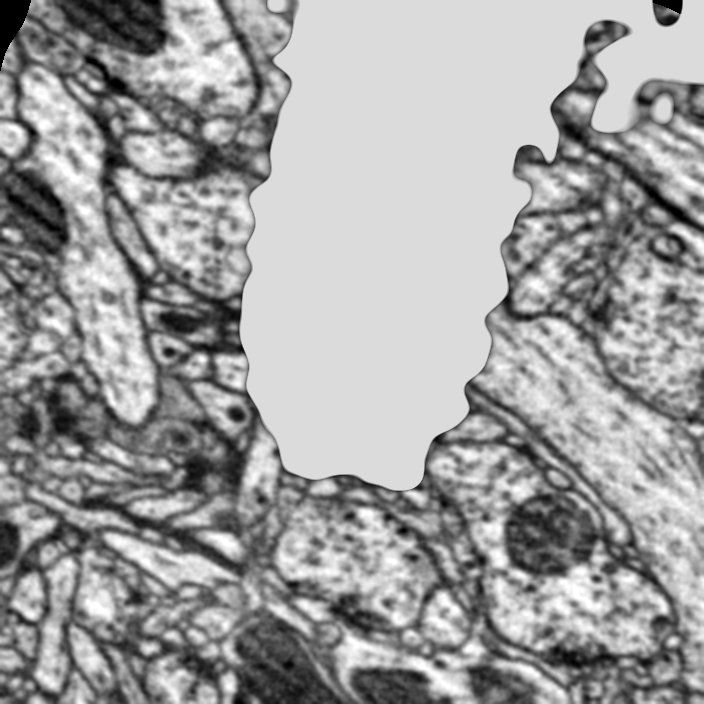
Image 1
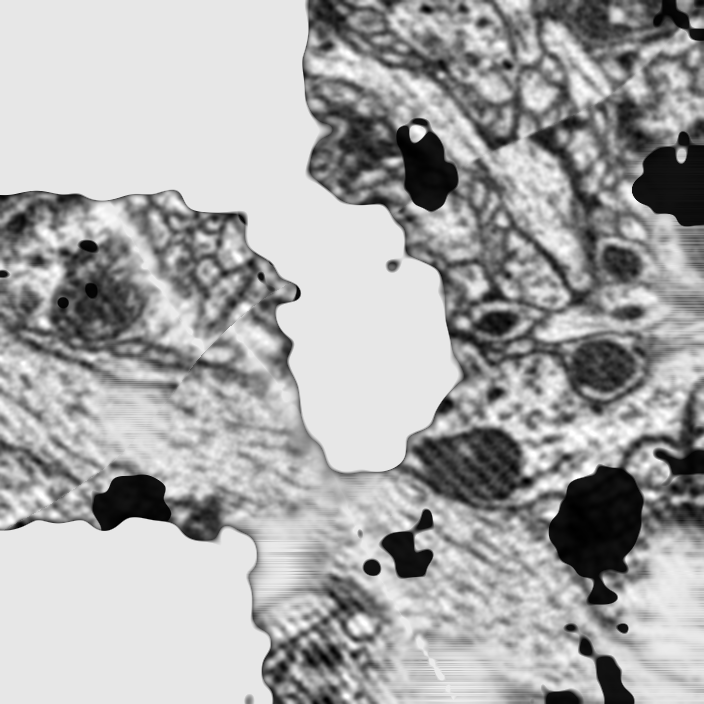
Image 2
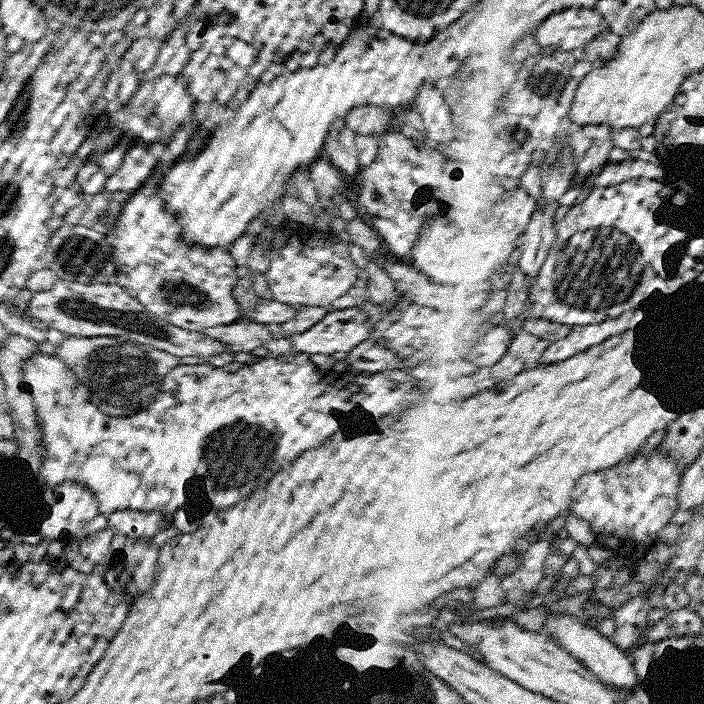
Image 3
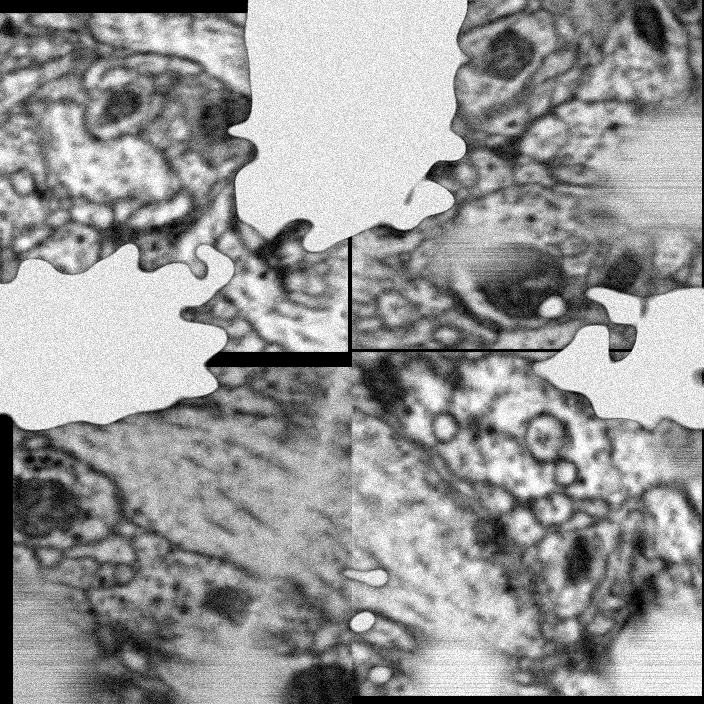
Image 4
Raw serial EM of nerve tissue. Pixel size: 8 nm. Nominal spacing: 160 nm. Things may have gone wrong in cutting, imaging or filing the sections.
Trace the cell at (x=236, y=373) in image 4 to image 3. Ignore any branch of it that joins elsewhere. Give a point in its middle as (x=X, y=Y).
(x=489, y=349)

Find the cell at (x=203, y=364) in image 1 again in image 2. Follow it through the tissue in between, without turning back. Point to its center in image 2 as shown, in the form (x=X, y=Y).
(x=475, y=283)

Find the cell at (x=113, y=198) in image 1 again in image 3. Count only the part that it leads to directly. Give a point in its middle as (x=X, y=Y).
(x=121, y=374)

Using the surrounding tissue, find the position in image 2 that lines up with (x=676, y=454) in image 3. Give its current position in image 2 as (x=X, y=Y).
(x=0, y=483)

